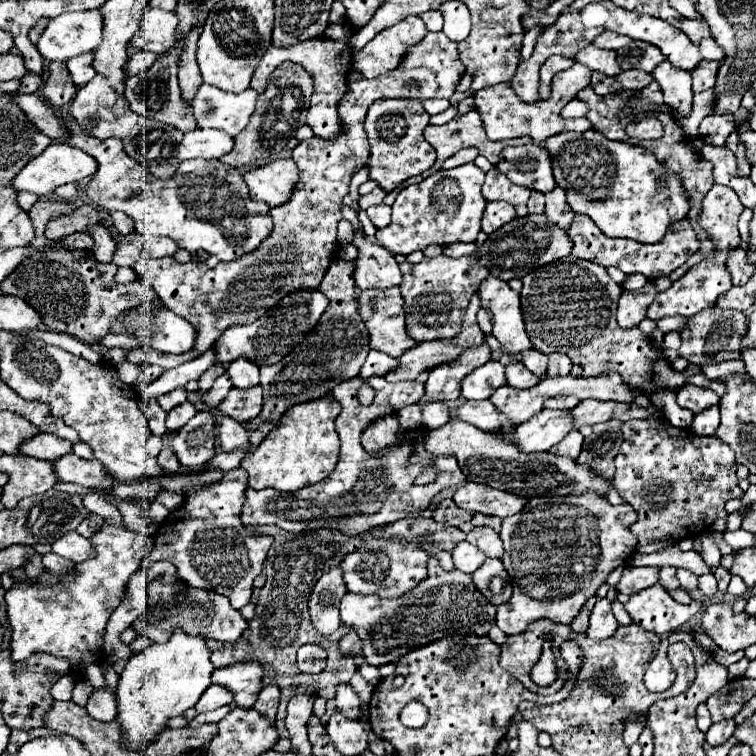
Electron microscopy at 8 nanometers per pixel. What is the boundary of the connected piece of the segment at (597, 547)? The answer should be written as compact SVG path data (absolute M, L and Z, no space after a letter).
M590 491L582 495L568 495L560 503L544 503L540 507L526 505L518 515L502 519L500 537L504 541L504 557L502 563L512 579L512 597L508 599L506 607L498 607L496 625L506 633L522 633L526 625L540 617L548 617L554 623L568 625L586 599L594 597L598 587L606 581L608 573L624 565L626 559L634 553L636 537L630 533L630 525L636 521L636 511L632 505L610 505L602 495L590 495Z

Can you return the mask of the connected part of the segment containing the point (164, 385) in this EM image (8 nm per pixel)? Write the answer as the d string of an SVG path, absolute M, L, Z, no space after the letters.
M214 347L191 361L183 363L177 368L165 371L156 381L137 388L137 394L142 399L156 398L177 387L184 387L192 379L200 379L200 375L214 365Z

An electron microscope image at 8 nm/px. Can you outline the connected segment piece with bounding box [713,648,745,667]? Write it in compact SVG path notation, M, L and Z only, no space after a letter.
M718 648L713 655L714 655L714 660L724 665L725 667L728 667L729 665L738 662L745 656L743 650L739 650L735 653L729 654L720 648Z

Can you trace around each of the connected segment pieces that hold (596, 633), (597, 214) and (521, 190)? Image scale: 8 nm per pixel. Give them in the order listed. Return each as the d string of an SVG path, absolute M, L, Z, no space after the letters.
M598 599L598 603L594 605L592 613L590 613L590 625L586 635L594 641L606 639L610 637L618 627L618 621L614 619L612 611L610 611L610 601L608 599Z
M568 131L544 141L552 157L556 185L566 191L568 205L574 213L588 215L608 237L624 237L640 243L656 243L664 237L672 221L684 219L688 199L682 183L668 173L656 157L640 147L606 139L600 131Z
M496 167L486 173L486 181L482 185L482 195L488 201L506 201L512 205L522 205L530 197L530 189L510 183L506 175L502 175Z

